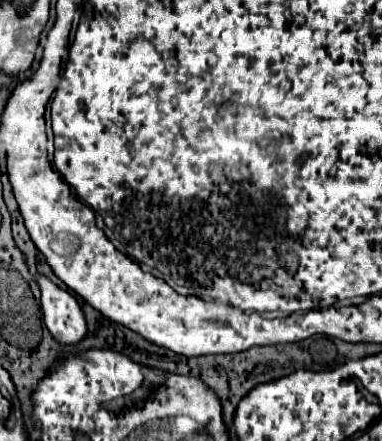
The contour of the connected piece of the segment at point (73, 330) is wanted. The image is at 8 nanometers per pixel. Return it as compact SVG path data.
M38 276L42 290L44 322L62 344L76 344L86 336L86 320L74 296L54 286L46 276Z

